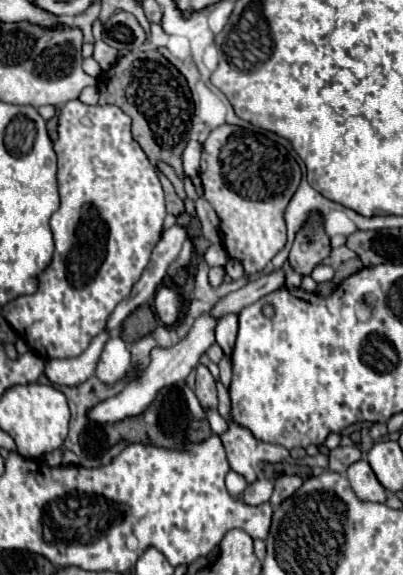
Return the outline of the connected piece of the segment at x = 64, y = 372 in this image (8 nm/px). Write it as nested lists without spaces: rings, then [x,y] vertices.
[[[103,329],[79,357],[47,361],[45,375],[55,385],[79,385],[79,383],[87,381],[95,373],[95,365],[99,361],[103,345],[107,343],[109,337],[111,337],[111,333],[107,329]]]

